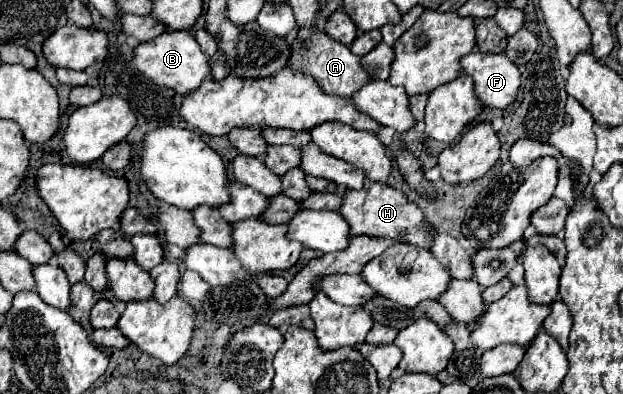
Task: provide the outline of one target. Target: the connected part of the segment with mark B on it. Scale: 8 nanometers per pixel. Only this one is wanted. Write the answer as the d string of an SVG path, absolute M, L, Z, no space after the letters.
M167 30L149 42L141 42L139 46L133 48L131 62L153 84L173 88L179 94L193 92L205 78L209 78L209 56L201 52L199 44L195 42L195 36L187 30L177 30L177 32Z

